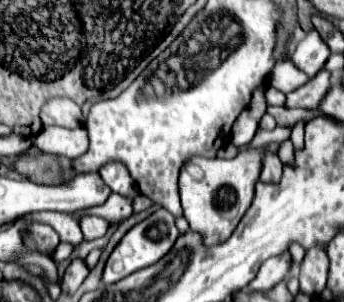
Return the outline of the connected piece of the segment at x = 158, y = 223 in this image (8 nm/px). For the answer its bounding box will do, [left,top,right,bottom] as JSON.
[102,208,178,284]

